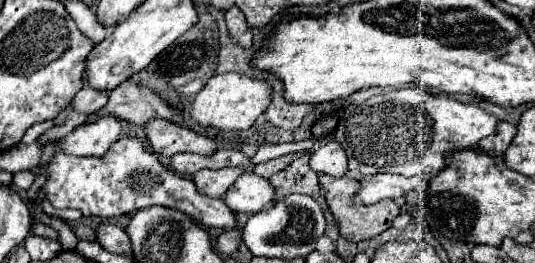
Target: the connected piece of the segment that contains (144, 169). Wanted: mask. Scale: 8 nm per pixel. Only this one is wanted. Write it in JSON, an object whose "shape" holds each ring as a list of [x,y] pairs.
{"shape":[[[120,136],[104,156],[70,156],[56,150],[46,170],[48,180],[42,192],[56,210],[76,208],[84,216],[116,218],[146,206],[172,206],[208,228],[232,230],[236,226],[232,210],[222,200],[198,194],[192,180],[170,172],[156,154],[148,152],[146,146],[132,136]]]}

